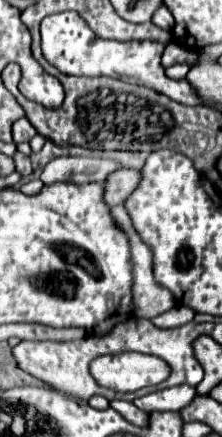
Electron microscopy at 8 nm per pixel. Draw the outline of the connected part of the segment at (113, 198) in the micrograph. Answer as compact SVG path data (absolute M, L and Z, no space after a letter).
M134 168L116 170L106 180L106 194L104 194L106 202L114 210L120 208L120 206L124 206L126 198L138 188L138 182L140 182L140 170L134 170Z

